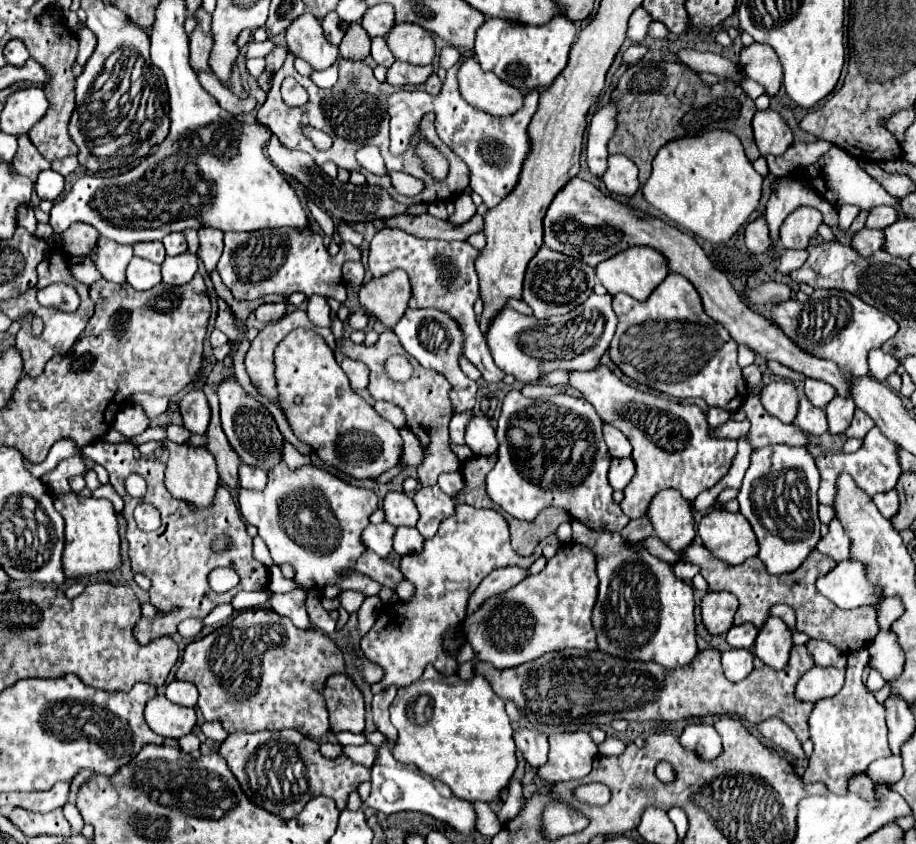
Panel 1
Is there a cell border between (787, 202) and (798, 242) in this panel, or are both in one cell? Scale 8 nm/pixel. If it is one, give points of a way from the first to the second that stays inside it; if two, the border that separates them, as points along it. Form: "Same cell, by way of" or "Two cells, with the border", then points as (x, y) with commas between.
Two cells, with the border (778, 244), (779, 230), (782, 223), (797, 208), (803, 206), (815, 207), (818, 211), (822, 212), (823, 222)

